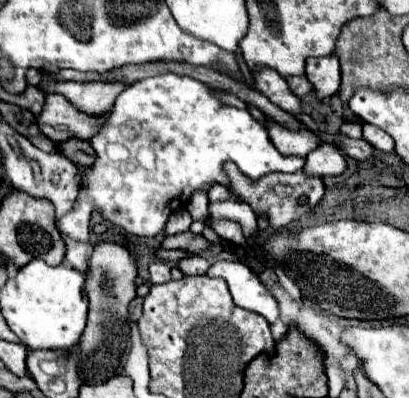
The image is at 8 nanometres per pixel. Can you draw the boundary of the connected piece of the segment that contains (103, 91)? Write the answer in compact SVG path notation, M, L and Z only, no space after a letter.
M43 74L41 86L53 86L53 92L63 94L79 112L91 116L107 114L117 94L125 88L123 82L55 82L53 74Z

